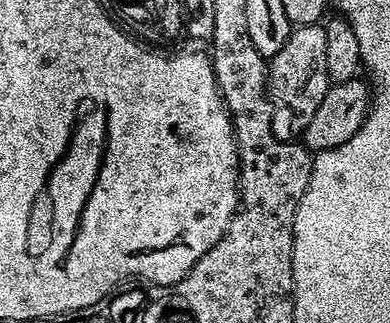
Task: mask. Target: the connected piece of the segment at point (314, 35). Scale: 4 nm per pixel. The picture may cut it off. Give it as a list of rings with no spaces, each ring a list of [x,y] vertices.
[[[324,26],[293,27],[283,49],[279,49],[279,53],[271,56],[267,63],[267,87],[272,98],[278,104],[281,102],[283,106],[290,107],[301,121],[308,121],[315,109],[319,109],[319,101],[323,101],[330,86]]]

